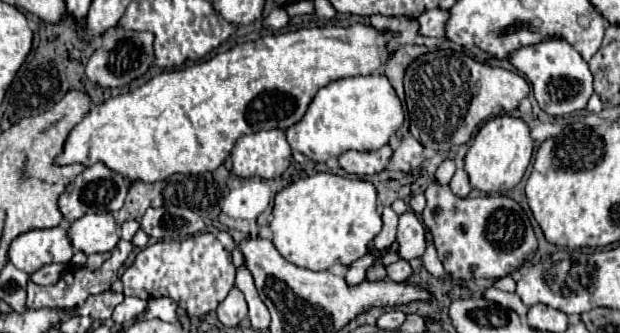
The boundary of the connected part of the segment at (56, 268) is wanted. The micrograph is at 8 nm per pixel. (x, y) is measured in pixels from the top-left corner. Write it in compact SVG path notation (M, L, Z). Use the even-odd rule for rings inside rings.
M63 263L43 265L39 271L35 271L31 275L31 281L37 283L37 285L53 285L53 283L57 283L61 279L61 273L65 273L65 269L69 269L69 265L63 265Z

